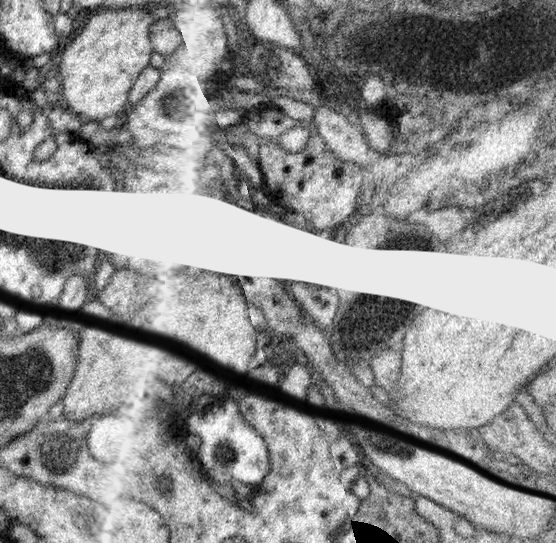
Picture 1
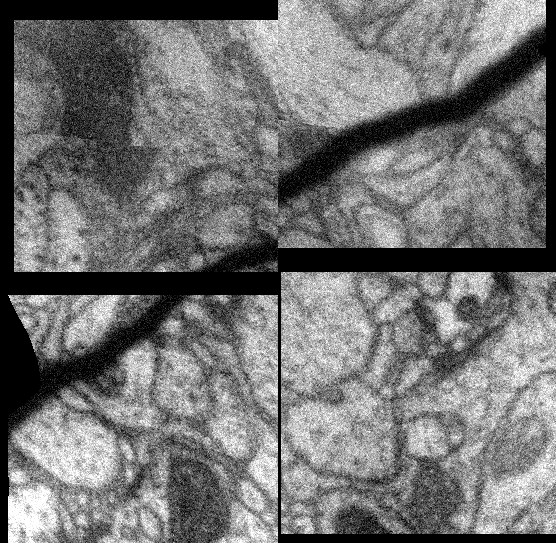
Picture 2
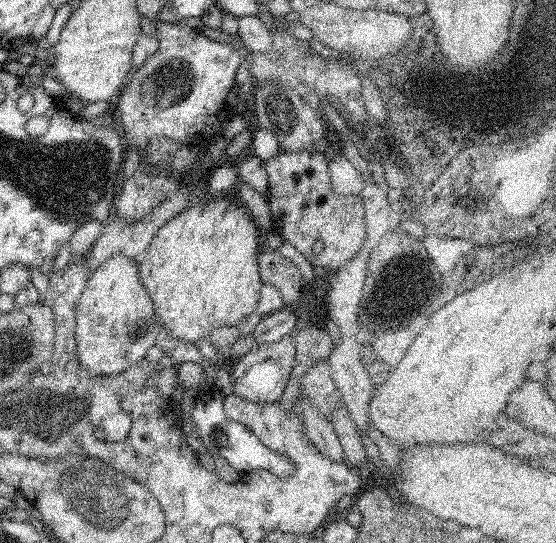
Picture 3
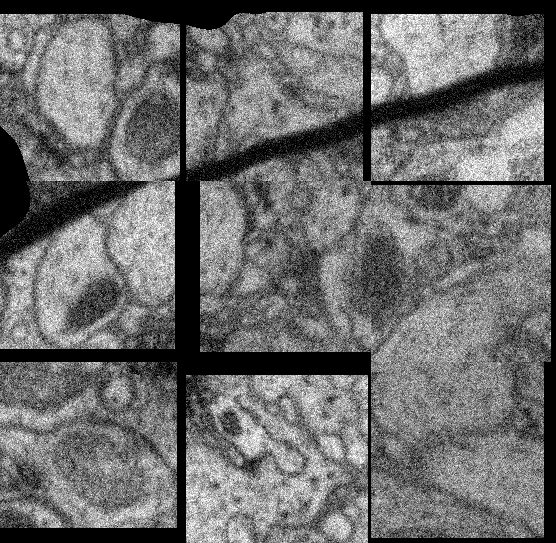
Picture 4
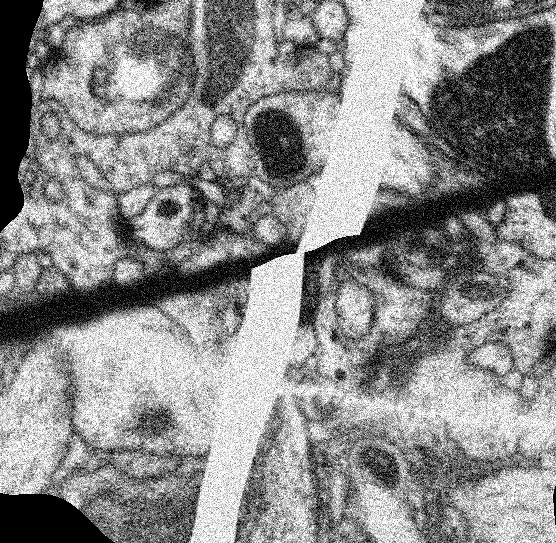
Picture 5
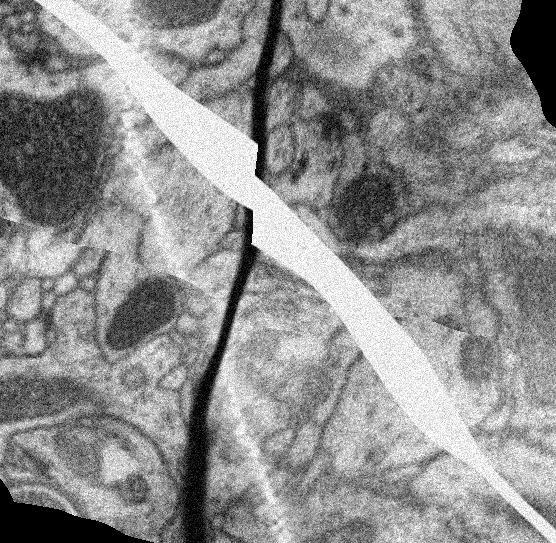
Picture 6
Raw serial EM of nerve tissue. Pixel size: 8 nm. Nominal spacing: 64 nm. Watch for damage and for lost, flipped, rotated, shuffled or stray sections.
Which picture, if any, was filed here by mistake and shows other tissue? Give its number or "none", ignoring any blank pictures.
none

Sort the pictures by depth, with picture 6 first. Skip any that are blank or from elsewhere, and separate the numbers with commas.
6, 5, 4, 3, 2, 1

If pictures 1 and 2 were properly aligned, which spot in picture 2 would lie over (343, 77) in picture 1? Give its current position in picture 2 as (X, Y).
(156, 233)

